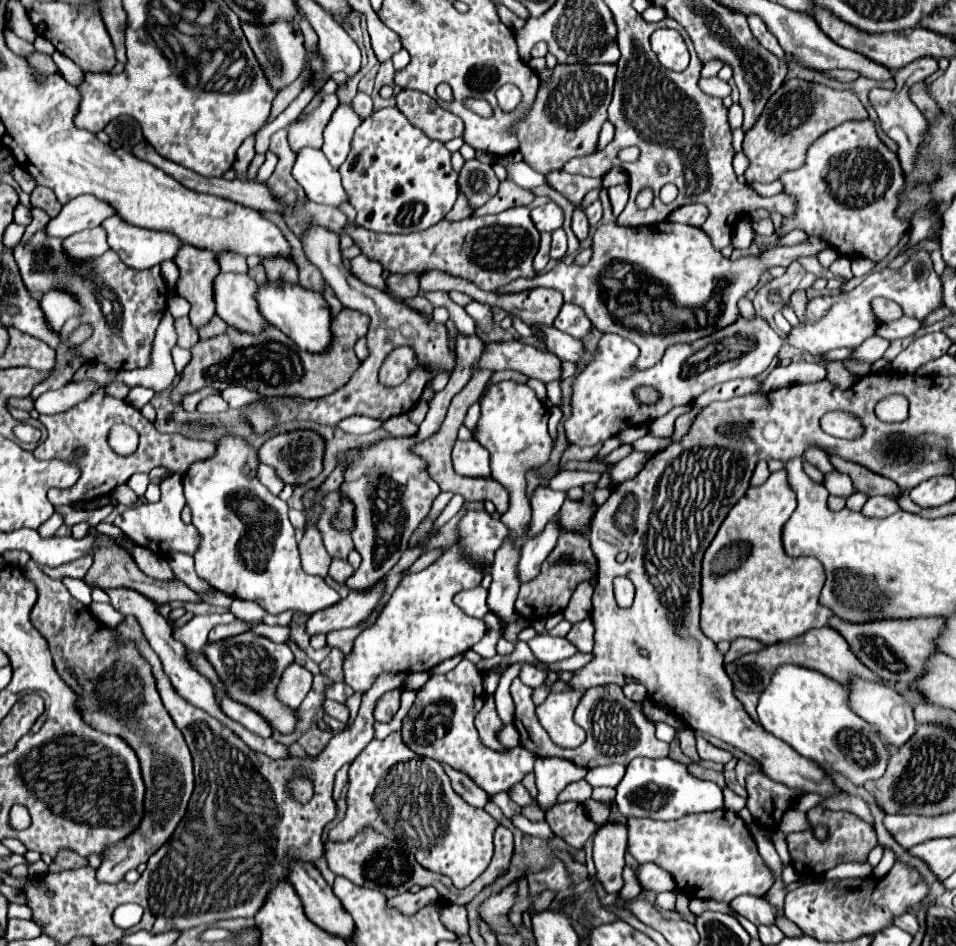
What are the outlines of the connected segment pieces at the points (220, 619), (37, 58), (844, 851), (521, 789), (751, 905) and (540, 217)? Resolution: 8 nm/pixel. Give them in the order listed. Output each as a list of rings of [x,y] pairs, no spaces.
[[[230,611],[220,613],[220,615],[196,615],[192,621],[188,621],[186,625],[178,627],[174,631],[176,639],[180,639],[190,651],[202,651],[206,637],[210,633],[210,629],[218,623],[228,623],[234,621],[234,615]]]
[[[38,51],[30,53],[30,55],[28,55],[28,63],[32,63],[32,67],[38,69],[38,71],[42,71],[42,73],[58,73],[56,63],[54,63],[52,57],[46,55],[46,53],[38,53]]]
[[[808,811],[808,821],[812,825],[816,823],[826,823],[828,825],[828,841],[820,843],[812,831],[804,831],[804,833],[790,833],[788,835],[788,851],[792,857],[792,867],[796,869],[796,873],[800,877],[820,877],[826,871],[834,869],[840,863],[848,863],[848,861],[866,861],[868,853],[878,845],[876,843],[876,833],[874,827],[870,823],[864,823],[862,819],[858,819],[854,813],[842,813],[842,811]]]
[[[522,783],[512,785],[512,787],[508,789],[508,797],[510,797],[512,801],[516,801],[520,807],[524,807],[524,805],[528,805],[528,803],[532,803],[532,801],[534,801]]]
[[[740,895],[732,903],[732,909],[746,917],[754,925],[772,925],[776,921],[778,909],[772,907],[766,899],[762,897],[752,897],[752,895]]]
[[[548,201],[546,205],[542,207],[536,207],[532,209],[532,221],[536,225],[536,229],[542,233],[542,231],[554,231],[558,227],[562,227],[564,223],[564,211],[560,209],[558,203],[554,201]]]

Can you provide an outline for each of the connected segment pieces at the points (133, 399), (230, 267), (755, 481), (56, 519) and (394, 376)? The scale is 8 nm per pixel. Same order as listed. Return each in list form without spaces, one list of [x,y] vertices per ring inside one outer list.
[[[134,387],[132,391],[130,391],[130,395],[128,395],[128,403],[130,405],[134,405],[136,409],[142,409],[150,399],[154,397],[154,391],[152,389],[146,389],[146,387]]]
[[[222,251],[216,255],[216,259],[218,259],[218,265],[222,271],[240,271],[240,273],[248,271],[244,255],[236,255],[232,251]]]
[[[760,461],[760,463],[756,465],[754,475],[752,475],[752,485],[762,485],[762,483],[764,483],[768,477],[770,477],[768,465],[766,465],[766,461]]]
[[[54,513],[46,523],[42,523],[42,525],[38,527],[38,533],[40,533],[42,537],[52,537],[52,535],[56,533],[56,529],[58,529],[62,523],[64,523],[62,517],[60,517],[58,513]]]
[[[398,347],[388,355],[388,363],[380,369],[380,383],[388,383],[390,387],[402,383],[408,377],[408,371],[416,367],[416,359],[412,359],[412,351],[408,347]]]

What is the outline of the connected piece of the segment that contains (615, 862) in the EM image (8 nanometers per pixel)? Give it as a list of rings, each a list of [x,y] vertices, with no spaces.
[[[604,823],[594,835],[594,863],[596,879],[602,883],[606,893],[618,893],[622,889],[622,869],[626,851],[626,825]]]

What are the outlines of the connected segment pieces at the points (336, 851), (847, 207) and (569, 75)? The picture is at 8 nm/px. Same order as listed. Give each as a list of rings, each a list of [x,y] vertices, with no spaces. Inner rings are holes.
[[[498,825],[496,833],[494,833],[494,857],[488,865],[488,869],[476,879],[472,881],[468,887],[464,889],[458,889],[452,885],[452,881],[444,875],[438,875],[438,873],[432,873],[428,869],[424,869],[412,853],[408,853],[406,849],[402,849],[394,839],[388,839],[386,835],[374,831],[372,827],[366,827],[364,833],[348,839],[346,843],[334,843],[334,841],[328,841],[326,845],[326,851],[324,851],[324,857],[328,861],[328,867],[332,873],[336,875],[342,875],[346,879],[350,879],[354,885],[360,885],[360,887],[368,887],[368,889],[378,889],[382,891],[388,899],[390,897],[396,897],[400,893],[406,893],[412,885],[420,885],[420,887],[436,887],[438,893],[448,901],[448,903],[456,903],[456,905],[466,905],[474,899],[476,893],[480,893],[486,885],[490,885],[498,875],[502,875],[506,869],[508,869],[508,863],[510,863],[510,857],[512,857],[512,849],[514,849],[514,843],[512,843],[512,833]]]
[[[866,119],[864,123],[842,123],[836,131],[824,133],[806,151],[806,161],[800,169],[786,171],[780,175],[784,193],[794,197],[796,211],[792,217],[782,219],[778,235],[786,235],[792,229],[800,229],[806,235],[820,235],[828,243],[848,257],[868,257],[872,261],[882,261],[888,251],[908,233],[908,225],[896,219],[896,203],[900,203],[900,187],[904,187],[904,173],[898,155],[892,153],[876,135],[874,123]],[[882,181],[890,181],[888,189],[882,193]]]
[[[556,65],[554,75],[540,83],[540,95],[530,115],[516,125],[520,153],[538,173],[562,169],[566,161],[596,151],[598,133],[612,99],[616,65]]]

